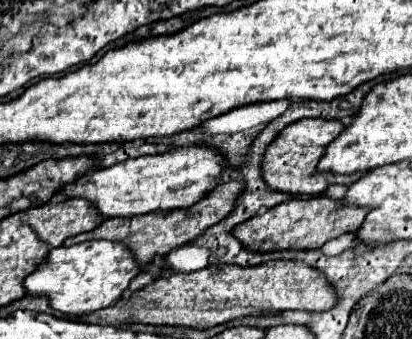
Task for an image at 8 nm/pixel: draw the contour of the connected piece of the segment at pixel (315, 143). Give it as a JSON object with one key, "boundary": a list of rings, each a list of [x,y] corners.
{"boundary":[[[305,118],[301,122],[295,122],[293,126],[287,126],[273,146],[267,148],[265,162],[263,162],[263,180],[269,182],[269,186],[289,192],[289,194],[323,194],[327,186],[331,184],[353,184],[365,174],[323,174],[317,172],[317,164],[321,156],[325,154],[325,148],[345,130],[345,124],[339,120],[323,120],[323,118]]]}

